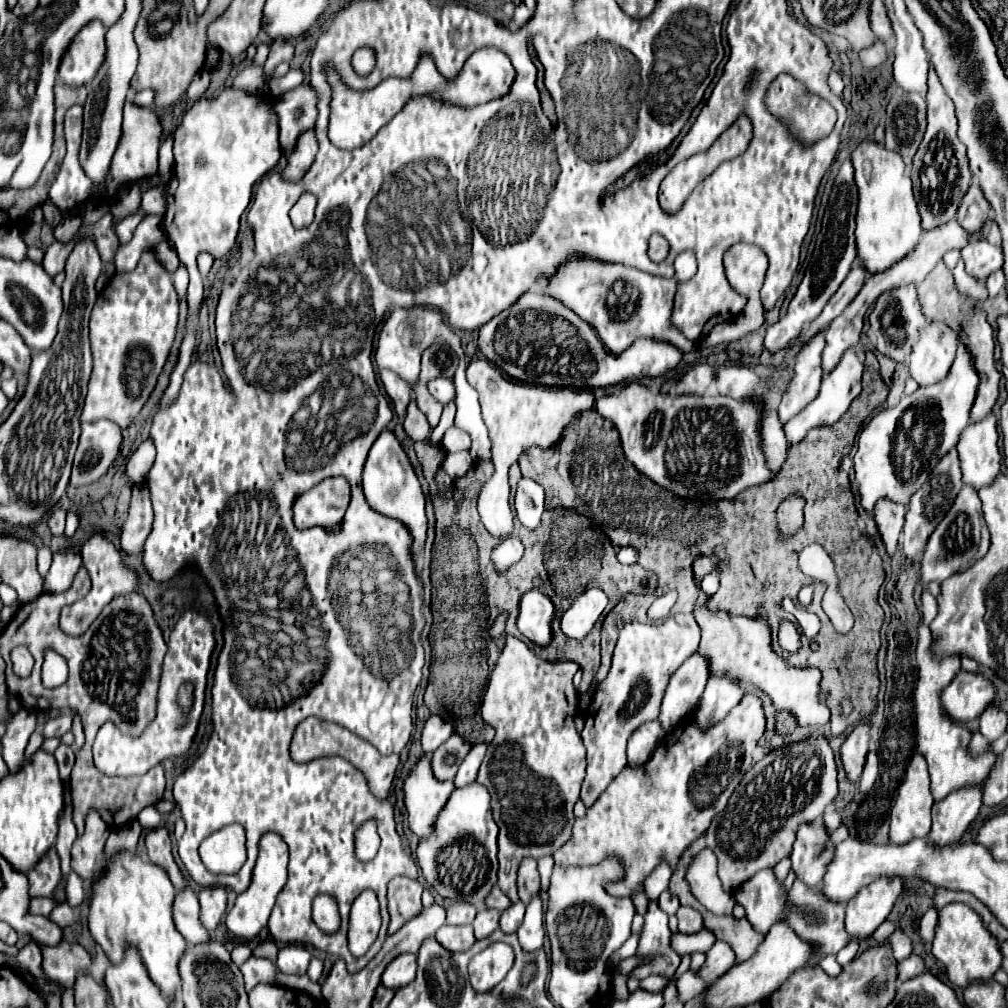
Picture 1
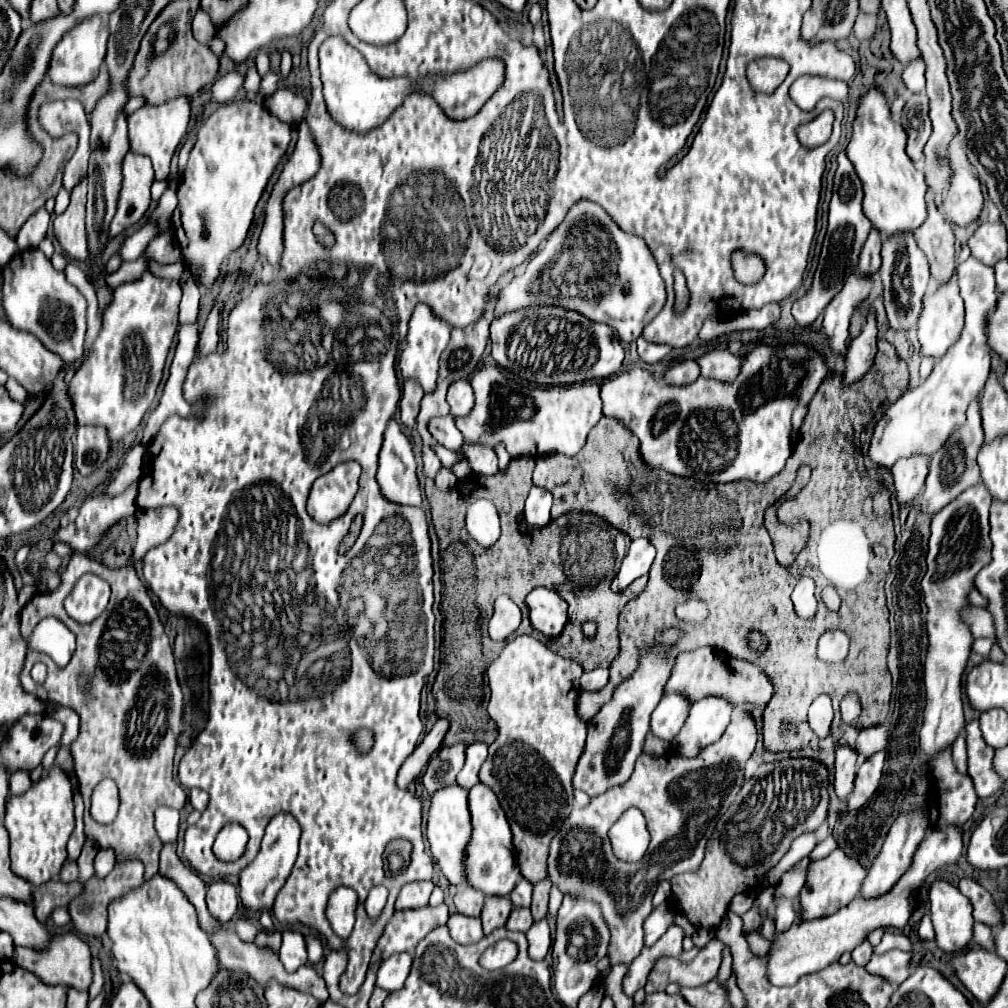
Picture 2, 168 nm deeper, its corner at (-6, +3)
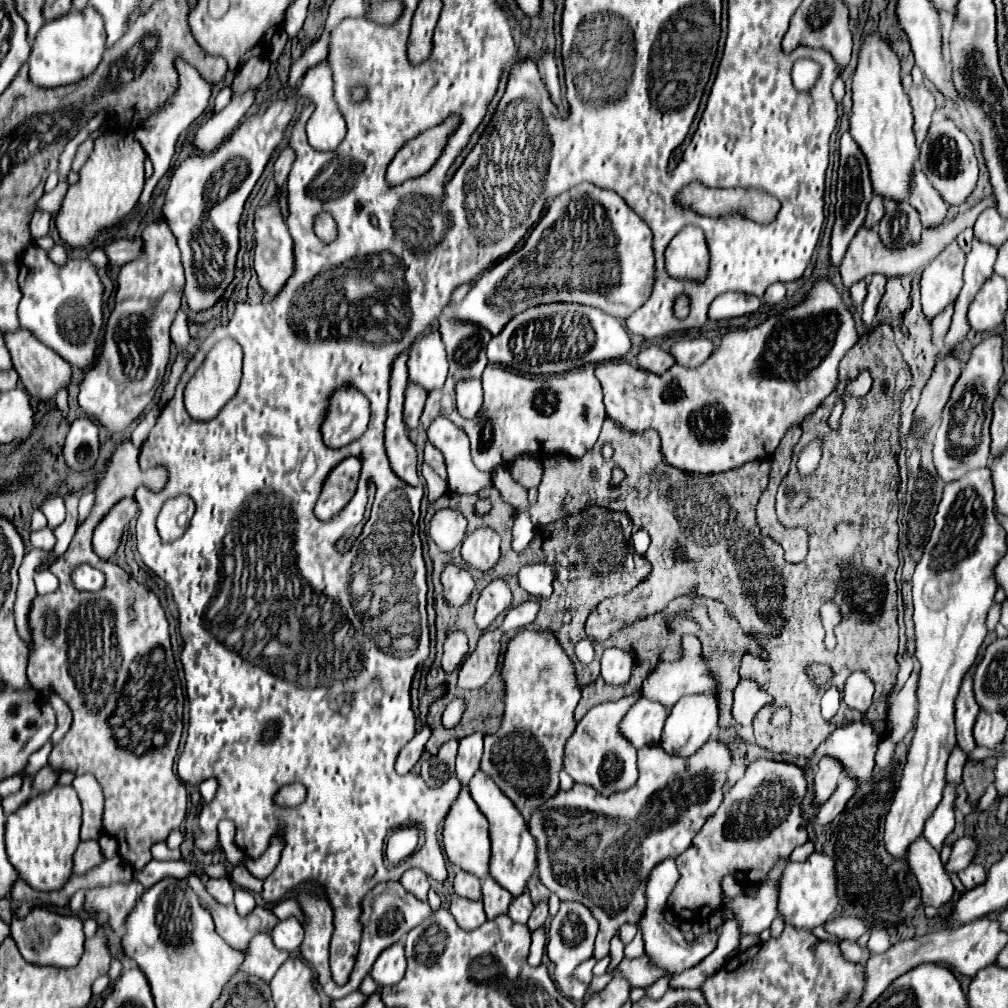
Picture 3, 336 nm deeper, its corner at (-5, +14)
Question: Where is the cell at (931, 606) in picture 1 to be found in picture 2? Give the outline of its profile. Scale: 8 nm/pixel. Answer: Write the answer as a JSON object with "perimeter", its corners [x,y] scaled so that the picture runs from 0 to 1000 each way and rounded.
{"perimeter":[[[959,602],[953,606],[955,608],[955,616],[959,616],[965,632],[987,632],[987,626],[985,626],[985,614],[981,610],[979,604],[973,604],[973,602]]]}

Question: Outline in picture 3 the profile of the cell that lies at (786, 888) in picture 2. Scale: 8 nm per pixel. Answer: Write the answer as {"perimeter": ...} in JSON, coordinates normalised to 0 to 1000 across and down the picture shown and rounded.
{"perimeter":[[[780,853],[778,857],[772,857],[768,865],[764,865],[764,873],[756,875],[754,885],[748,889],[732,887],[728,891],[722,891],[720,887],[716,887],[716,901],[728,907],[728,913],[732,915],[736,929],[754,927],[756,923],[764,921],[766,913],[772,907],[768,901],[768,889],[772,889],[772,885],[768,885],[768,873],[772,873],[778,859],[780,859]]]}

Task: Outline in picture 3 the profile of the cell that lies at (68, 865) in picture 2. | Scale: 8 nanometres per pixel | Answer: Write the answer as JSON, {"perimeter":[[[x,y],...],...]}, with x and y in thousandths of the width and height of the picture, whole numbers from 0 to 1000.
{"perimeter":[[[83,833],[79,835],[73,847],[73,867],[85,867],[93,859],[97,859],[101,853],[103,853],[103,847],[97,839],[97,833]]]}

